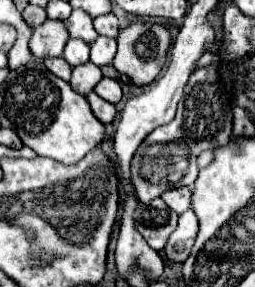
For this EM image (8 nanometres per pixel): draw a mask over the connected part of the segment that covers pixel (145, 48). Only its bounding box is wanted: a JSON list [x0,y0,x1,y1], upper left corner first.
[112,20,172,86]

